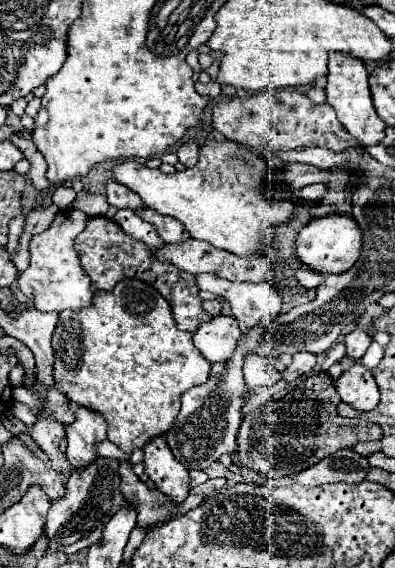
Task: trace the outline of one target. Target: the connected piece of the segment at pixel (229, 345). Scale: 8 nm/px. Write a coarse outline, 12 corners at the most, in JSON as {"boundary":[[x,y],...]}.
{"boundary":[[218,314],[194,332],[208,362],[224,364],[242,330],[232,316]]}

